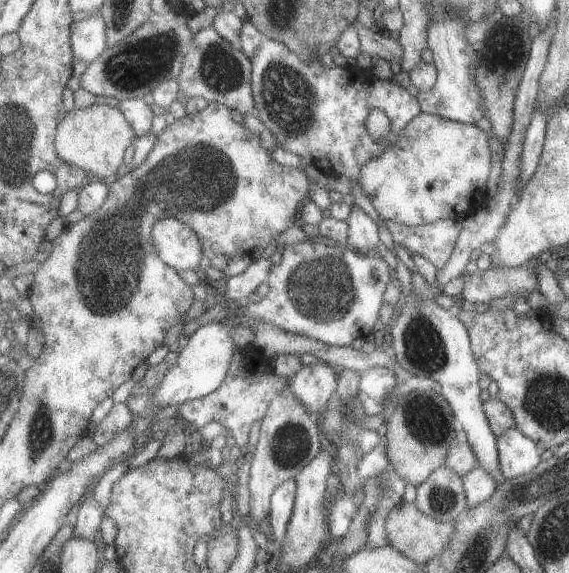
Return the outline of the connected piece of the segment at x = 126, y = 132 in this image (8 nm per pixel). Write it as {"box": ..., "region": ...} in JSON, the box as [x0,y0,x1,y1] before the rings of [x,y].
{"box":[55,103,135,181],"region":[[[93,103],[87,107],[77,107],[61,119],[57,125],[55,147],[57,157],[61,157],[63,163],[79,167],[87,175],[95,175],[101,181],[115,181],[115,175],[123,165],[123,155],[133,139],[135,133],[119,109],[105,103]]]}

